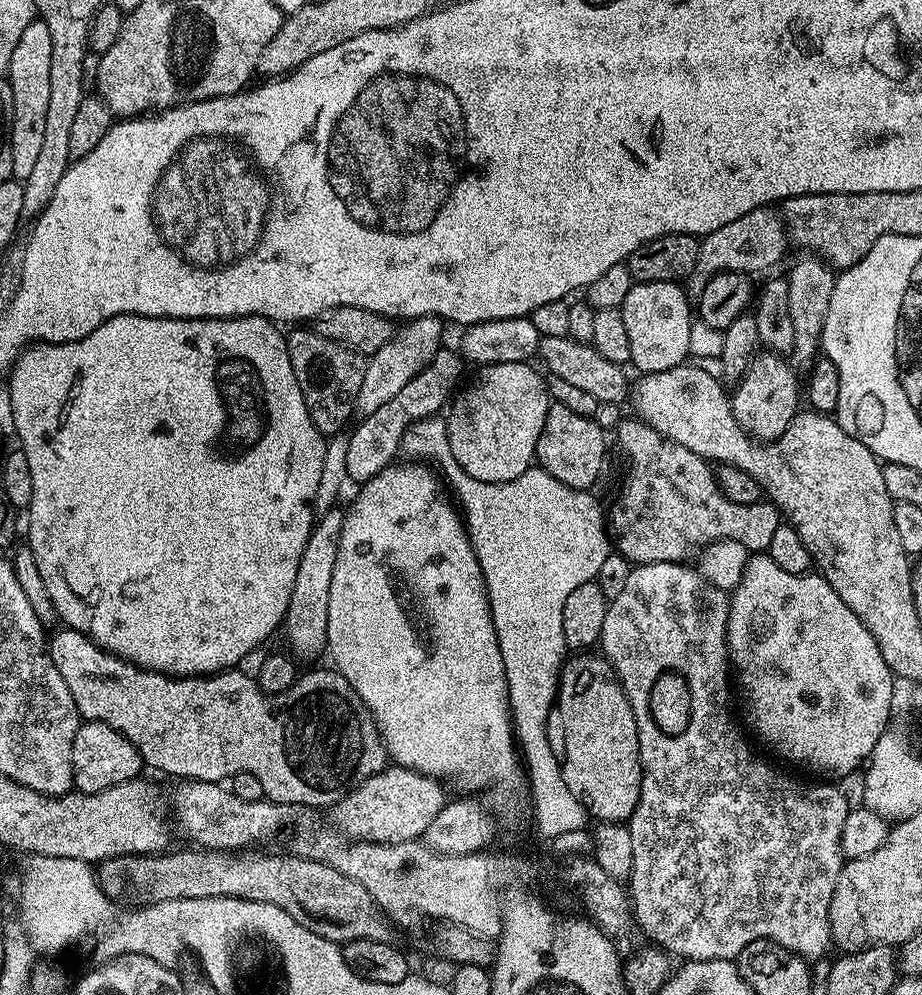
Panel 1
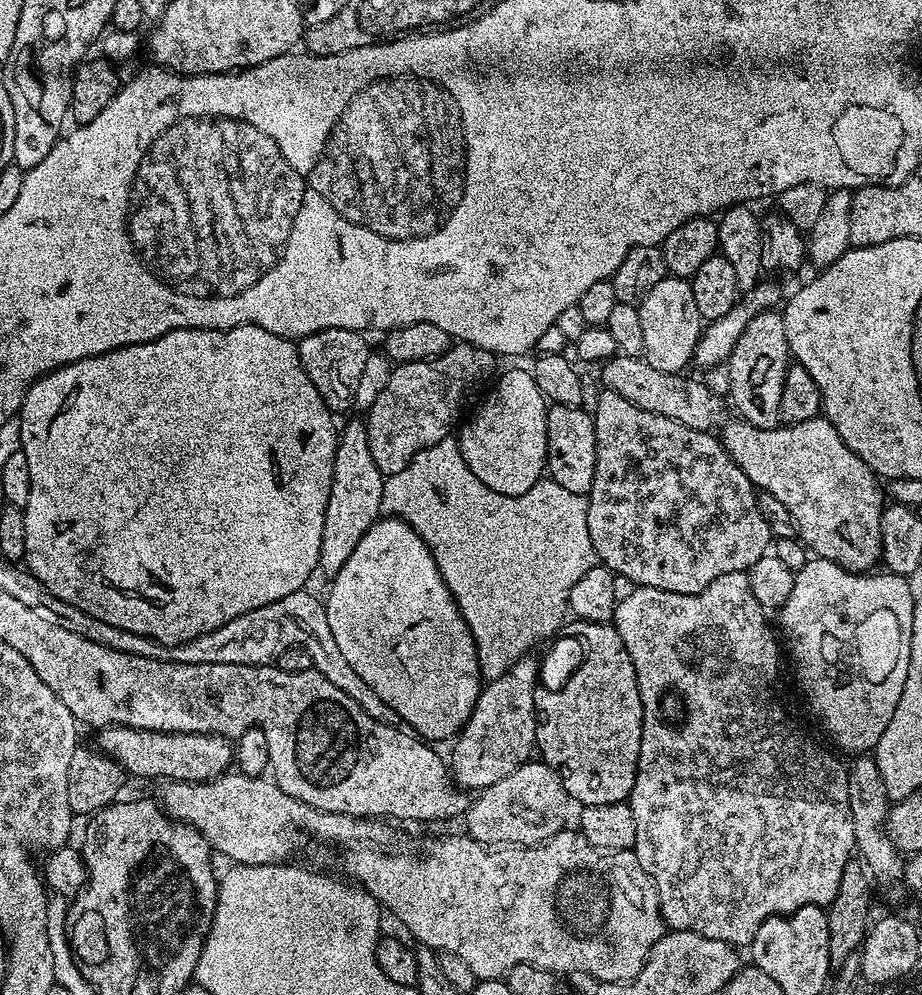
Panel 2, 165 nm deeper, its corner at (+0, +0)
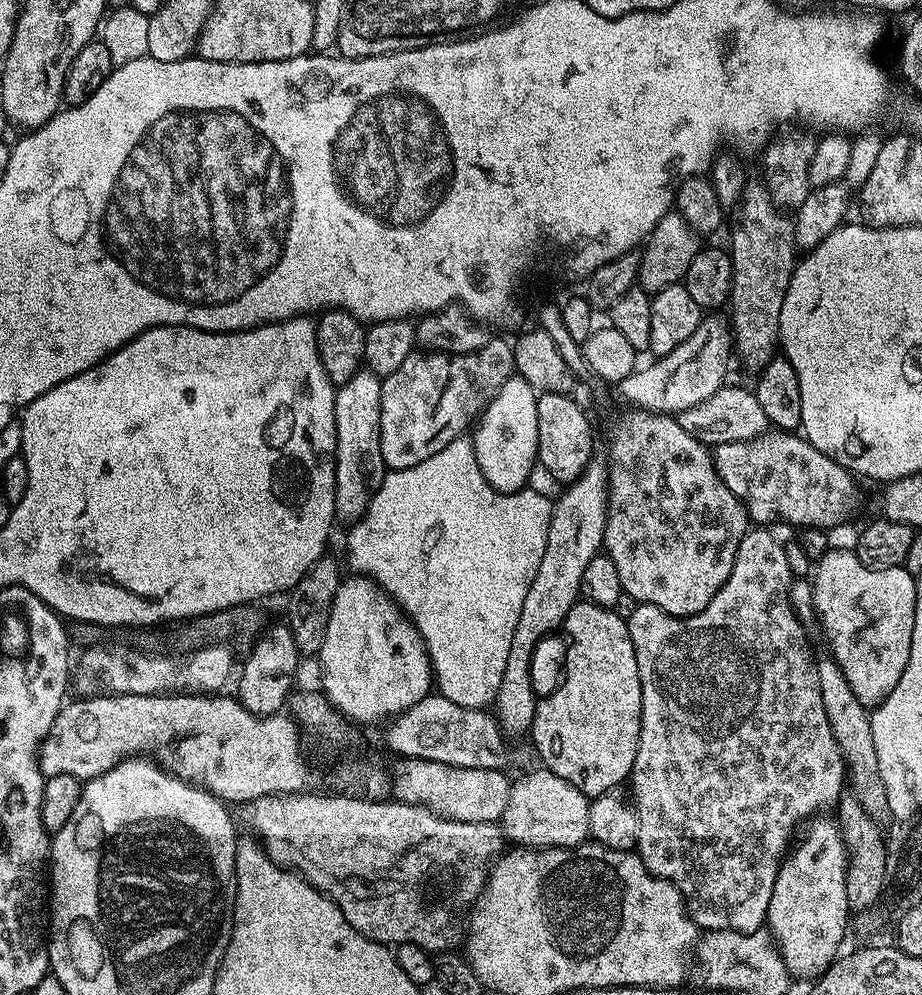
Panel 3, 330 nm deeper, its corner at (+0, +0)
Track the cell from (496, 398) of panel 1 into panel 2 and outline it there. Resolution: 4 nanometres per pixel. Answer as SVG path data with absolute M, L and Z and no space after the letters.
M527 367L512 368L504 372L496 380L496 385L488 392L488 397L480 404L480 409L458 428L458 439L462 458L466 466L470 466L470 474L478 478L490 490L507 496L526 494L530 486L542 479L548 463L548 409L542 390L538 390L538 382L534 382L531 371Z

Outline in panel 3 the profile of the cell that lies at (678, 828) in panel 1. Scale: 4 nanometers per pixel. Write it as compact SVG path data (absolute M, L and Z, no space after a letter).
M756 526L745 534L738 546L730 578L698 614L671 616L653 604L638 604L635 613L627 620L628 636L632 639L634 654L638 658L638 678L642 682L642 726L638 754L634 758L630 777L630 796L638 814L635 851L653 876L670 881L684 895L684 907L700 930L721 932L730 928L735 932L757 931L765 923L770 894L774 890L774 878L780 869L781 860L789 851L790 841L798 825L827 809L824 807L831 800L832 803L839 801L846 788L844 759L840 757L838 742L830 730L826 706L822 706L816 656L808 645L810 636L791 606L789 592L794 577L786 562L784 544L776 541L768 532L771 531L767 527Z

